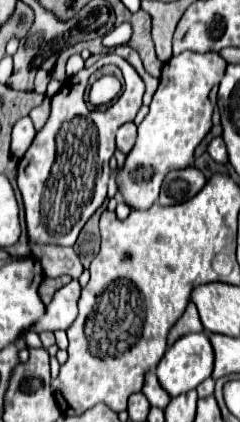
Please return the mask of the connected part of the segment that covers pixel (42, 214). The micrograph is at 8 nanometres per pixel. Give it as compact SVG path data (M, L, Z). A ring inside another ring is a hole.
M115 53L103 55L93 67L65 79L61 91L51 99L51 117L47 125L35 135L31 147L27 149L27 155L19 165L17 183L23 195L27 237L31 245L75 245L79 231L107 197L107 181L111 173L109 159L115 153L115 131L123 123L135 119L143 103L143 93L145 83L137 71ZM107 63L113 63L121 69L125 79L123 91L105 111L91 109L85 101L87 81L99 67Z

